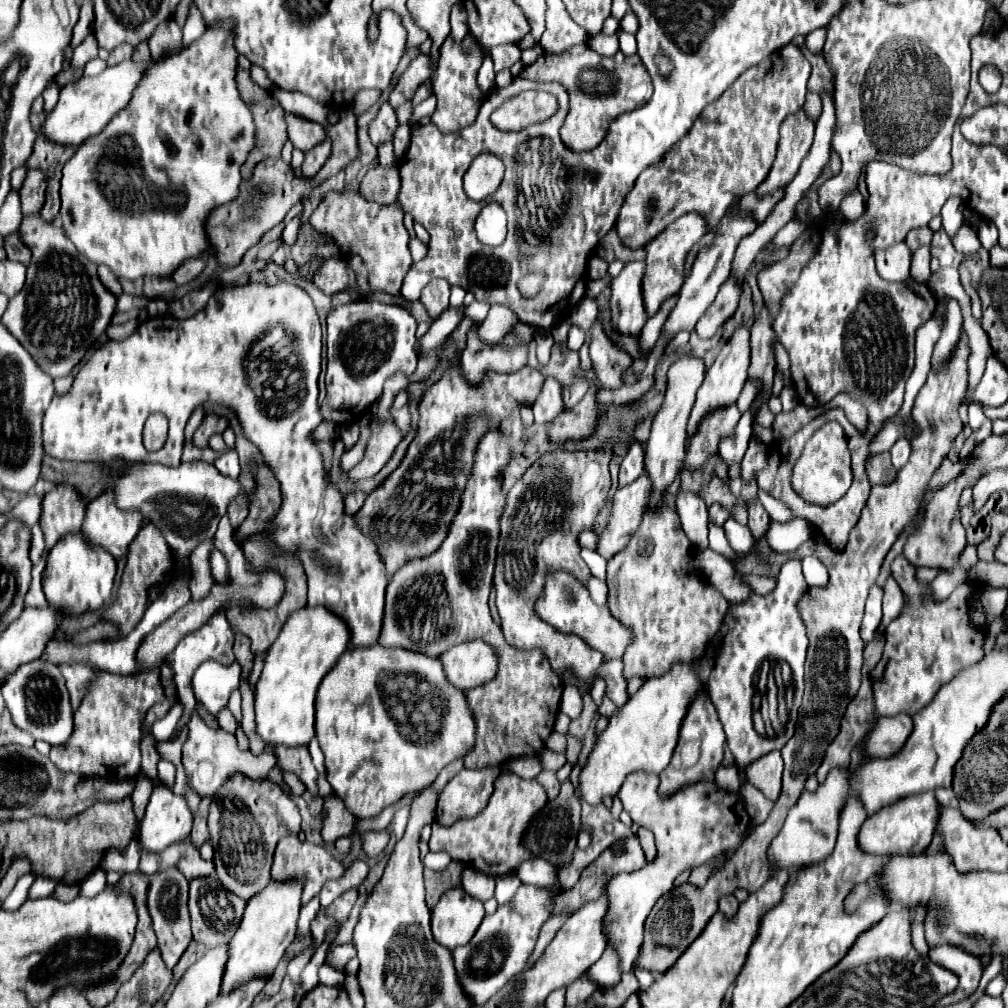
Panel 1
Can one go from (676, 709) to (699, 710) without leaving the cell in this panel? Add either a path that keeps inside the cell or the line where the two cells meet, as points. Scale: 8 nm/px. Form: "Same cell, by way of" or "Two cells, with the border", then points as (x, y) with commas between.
Two cells, with the border (659, 775), (671, 762), (679, 740), (681, 725), (688, 713), (689, 705), (692, 704), (694, 698), (704, 689)

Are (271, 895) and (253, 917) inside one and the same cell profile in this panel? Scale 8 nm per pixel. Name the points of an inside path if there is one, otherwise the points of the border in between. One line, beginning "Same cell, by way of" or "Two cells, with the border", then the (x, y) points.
Same cell, by way of (262, 905)

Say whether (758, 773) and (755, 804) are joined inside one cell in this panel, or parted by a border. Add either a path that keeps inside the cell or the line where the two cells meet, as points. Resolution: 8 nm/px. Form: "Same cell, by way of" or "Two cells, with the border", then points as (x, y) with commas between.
Two cells, with the border (746, 780), (748, 782), (751, 782), (758, 790), (760, 790), (760, 792), (763, 792), (764, 796), (766, 796), (768, 800), (775, 802)

